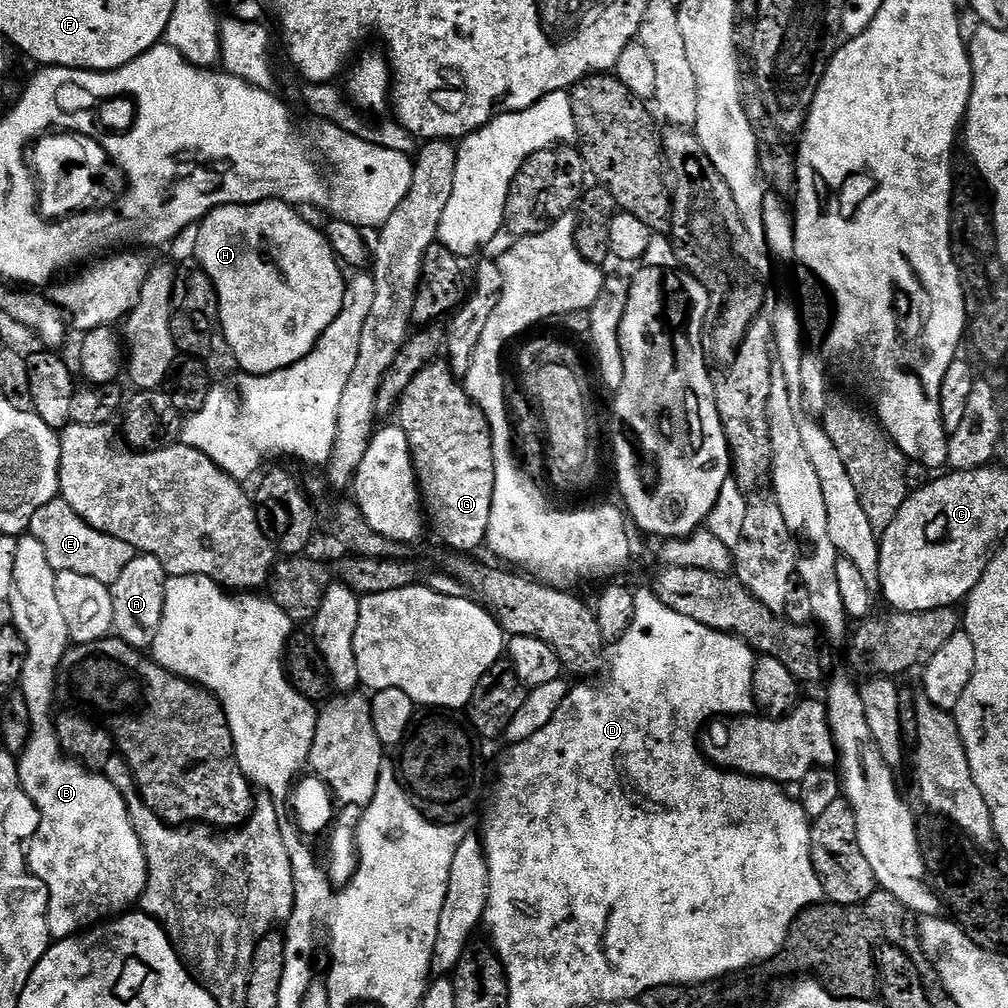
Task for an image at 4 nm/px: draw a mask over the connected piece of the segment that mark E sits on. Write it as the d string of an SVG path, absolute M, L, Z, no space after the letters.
M62 498L51 500L46 506L42 506L37 510L30 522L28 532L45 547L47 564L56 573L73 572L74 574L86 574L86 578L94 578L98 582L109 586L116 581L118 574L122 574L122 570L126 570L126 566L130 566L130 562L138 555L136 549L129 546L126 542L122 542L113 536L107 536L105 532L99 532L97 528L91 528L81 516L74 514L72 507Z

